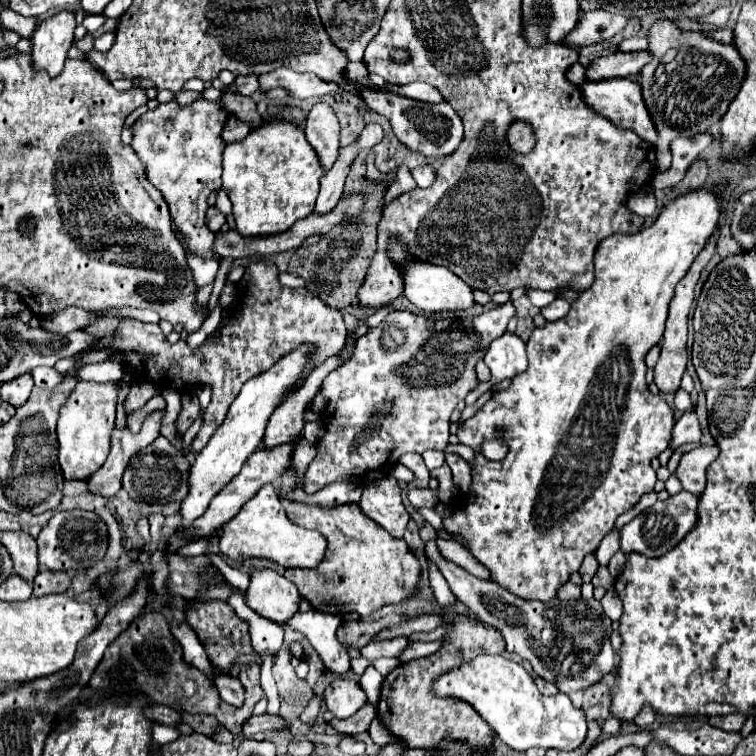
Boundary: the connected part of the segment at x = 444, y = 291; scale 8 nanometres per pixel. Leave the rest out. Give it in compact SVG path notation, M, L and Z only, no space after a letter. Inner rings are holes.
M396 239L390 241L390 257L404 269L404 295L426 315L434 315L442 311L464 311L476 305L472 289L462 279L458 279L452 271L446 271L446 267L436 267L412 259L406 247Z

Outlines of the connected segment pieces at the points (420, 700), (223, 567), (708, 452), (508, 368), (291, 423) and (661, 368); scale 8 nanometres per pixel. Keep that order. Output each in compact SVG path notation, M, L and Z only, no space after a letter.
M442 613L442 625L448 627L448 633L440 639L442 647L422 659L410 661L408 665L398 665L384 679L380 703L378 703L378 719L380 723L394 735L404 741L408 747L420 747L428 751L440 751L444 739L454 739L464 743L468 749L482 749L490 753L496 743L496 733L492 727L470 707L470 703L454 697L438 697L430 689L434 681L448 673L454 667L468 663L476 655L505 655L505 643L502 635L492 627L482 625L478 619L470 619L456 613Z
M224 559L214 561L214 565L224 573L224 577L228 579L230 585L234 585L240 591L248 591L248 587L250 587L250 575L248 573L242 573L240 569L232 569Z
M696 447L694 451L682 455L676 477L682 483L684 491L690 491L692 495L700 497L704 487L706 487L706 469L708 465L718 457L718 447Z
M506 331L498 339L494 339L484 355L486 365L492 371L492 379L486 383L480 383L465 398L465 404L473 404L480 395L489 390L496 383L516 377L518 373L526 371L528 359L526 359L526 343L516 335Z
M344 349L325 360L308 376L302 389L290 395L290 399L286 399L286 403L278 407L278 411L274 411L264 433L264 449L274 449L286 443L294 443L296 439L302 437L304 429L302 413L306 409L306 403L317 394L325 376L340 366L343 351Z
M710 239L706 243L706 247L700 251L700 255L694 259L692 267L688 269L686 277L676 285L676 293L674 293L674 299L670 301L670 311L668 311L668 321L666 321L666 331L664 331L664 337L662 337L662 345L660 345L660 359L654 367L654 383L660 387L660 391L664 393L676 393L676 389L680 387L680 379L686 371L686 361L688 361L688 355L686 355L686 337L688 337L688 315L690 315L690 309L692 309L692 301L694 301L694 289L696 289L696 283L700 279L700 273L704 271L704 267L708 265L708 261L712 259L712 255L716 253L716 241Z

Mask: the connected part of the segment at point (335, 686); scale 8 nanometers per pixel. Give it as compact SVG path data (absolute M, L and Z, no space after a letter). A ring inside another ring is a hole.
M338 677L326 687L324 703L328 711L332 711L338 719L346 719L366 703L366 693L358 681Z

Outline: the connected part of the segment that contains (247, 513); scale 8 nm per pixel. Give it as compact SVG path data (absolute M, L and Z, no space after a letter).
M270 483L262 485L258 495L246 501L244 507L238 511L238 515L230 519L230 523L226 523L220 533L220 555L226 555L238 563L242 563L244 559L262 557L286 569L288 567L316 567L322 561L324 549L326 549L326 539L320 533L308 531L288 521L282 501L276 495L274 485Z

